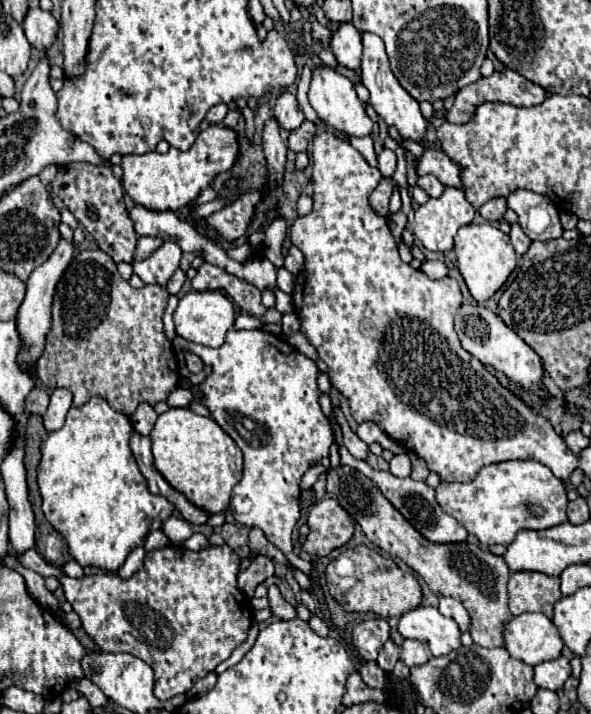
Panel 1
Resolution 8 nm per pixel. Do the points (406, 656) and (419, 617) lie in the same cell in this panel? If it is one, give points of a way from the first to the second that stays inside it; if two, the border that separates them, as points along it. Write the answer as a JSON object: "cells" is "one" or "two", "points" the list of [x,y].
{"cells":"two","points":[[404,639],[419,640],[420,642],[422,642],[423,645],[427,646],[427,649],[429,649],[433,657]]}

